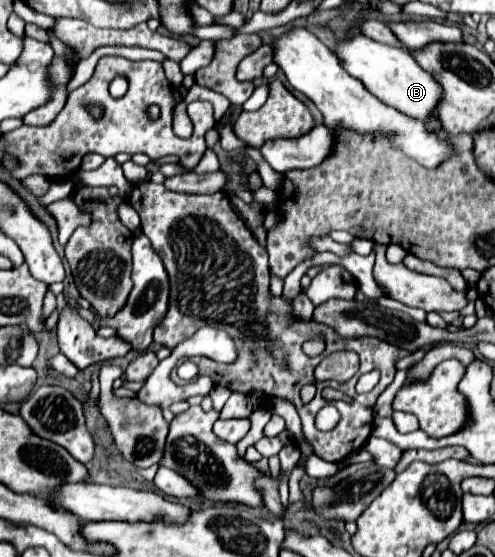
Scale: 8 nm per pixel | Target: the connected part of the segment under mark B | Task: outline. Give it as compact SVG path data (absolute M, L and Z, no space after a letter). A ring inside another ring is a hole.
M347 36L343 42L339 42L335 54L339 56L339 60L343 60L347 72L351 72L351 76L359 76L367 90L371 90L371 94L387 106L393 106L399 112L419 120L439 118L437 108L443 100L443 88L427 70L419 66L419 62L411 54L379 44L367 36Z

